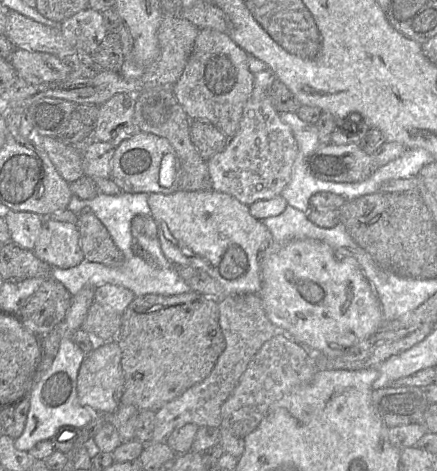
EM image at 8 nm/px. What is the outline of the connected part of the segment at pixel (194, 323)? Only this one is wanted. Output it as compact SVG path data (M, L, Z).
M195 291L136 296L121 315L117 341L122 350L123 405L157 411L203 381L226 347L219 324L218 300Z

